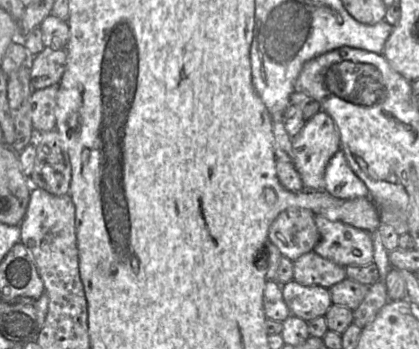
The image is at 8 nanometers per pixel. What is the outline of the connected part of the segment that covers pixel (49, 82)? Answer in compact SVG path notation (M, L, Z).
M45 47L32 57L30 64L30 82L33 90L44 89L58 84L66 68L66 49L54 50Z

